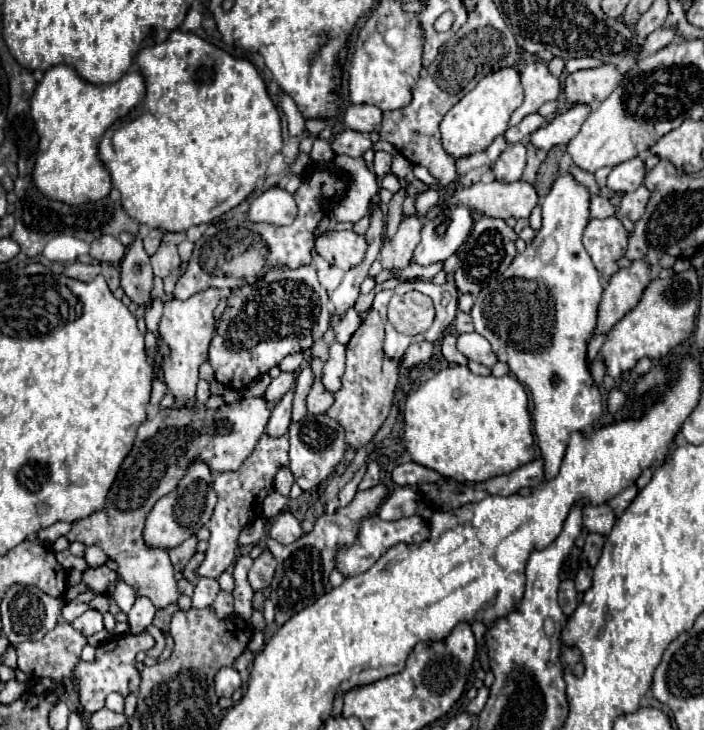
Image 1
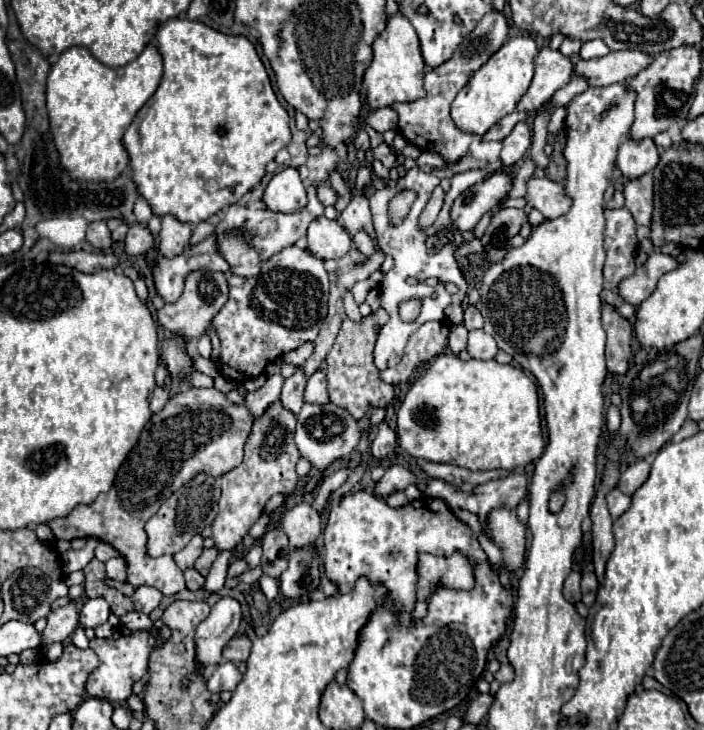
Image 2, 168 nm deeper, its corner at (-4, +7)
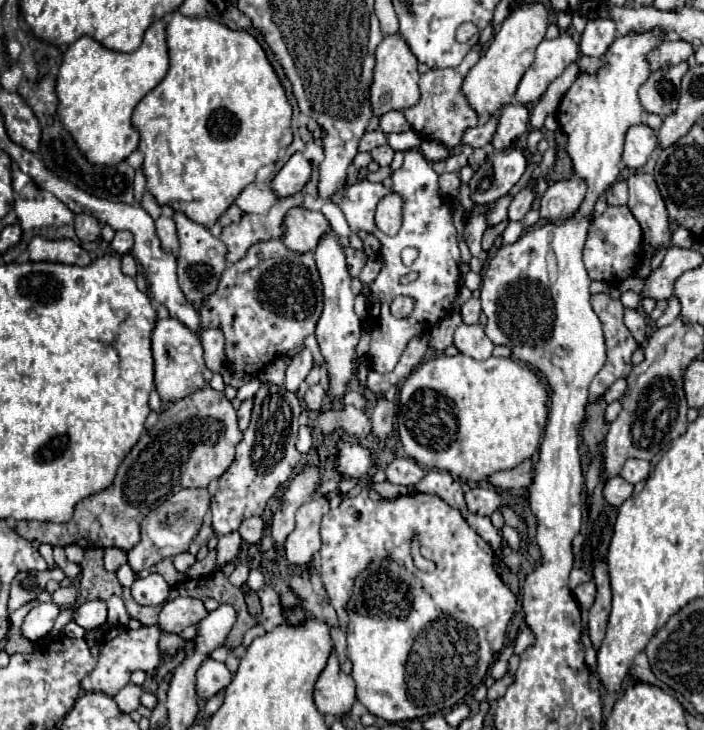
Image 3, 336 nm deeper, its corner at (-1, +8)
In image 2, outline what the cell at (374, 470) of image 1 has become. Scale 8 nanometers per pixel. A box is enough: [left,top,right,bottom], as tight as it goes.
[370,421,396,459]

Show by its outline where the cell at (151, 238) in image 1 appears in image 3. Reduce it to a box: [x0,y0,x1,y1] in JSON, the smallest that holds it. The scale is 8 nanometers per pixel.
[111,232,133,256]

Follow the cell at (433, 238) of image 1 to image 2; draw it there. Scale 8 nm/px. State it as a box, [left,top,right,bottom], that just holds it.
[450,171,512,233]

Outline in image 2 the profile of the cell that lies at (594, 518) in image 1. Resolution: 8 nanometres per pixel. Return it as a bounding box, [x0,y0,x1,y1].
[606,489,632,519]

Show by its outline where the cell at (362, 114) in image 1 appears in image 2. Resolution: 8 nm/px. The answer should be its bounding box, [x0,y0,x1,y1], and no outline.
[366,107,398,133]

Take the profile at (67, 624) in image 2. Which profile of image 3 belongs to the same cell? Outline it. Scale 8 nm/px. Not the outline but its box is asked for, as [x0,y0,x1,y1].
[53,586,77,610]

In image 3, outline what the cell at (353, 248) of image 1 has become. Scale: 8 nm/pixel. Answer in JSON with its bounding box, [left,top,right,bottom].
[283,208,329,254]

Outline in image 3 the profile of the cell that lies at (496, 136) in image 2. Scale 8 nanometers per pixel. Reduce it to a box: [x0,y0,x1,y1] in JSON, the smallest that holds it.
[463,116,499,148]

